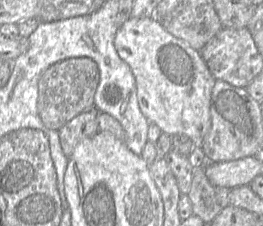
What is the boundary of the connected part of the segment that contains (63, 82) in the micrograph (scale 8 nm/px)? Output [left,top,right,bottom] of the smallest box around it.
[37,57,100,130]

